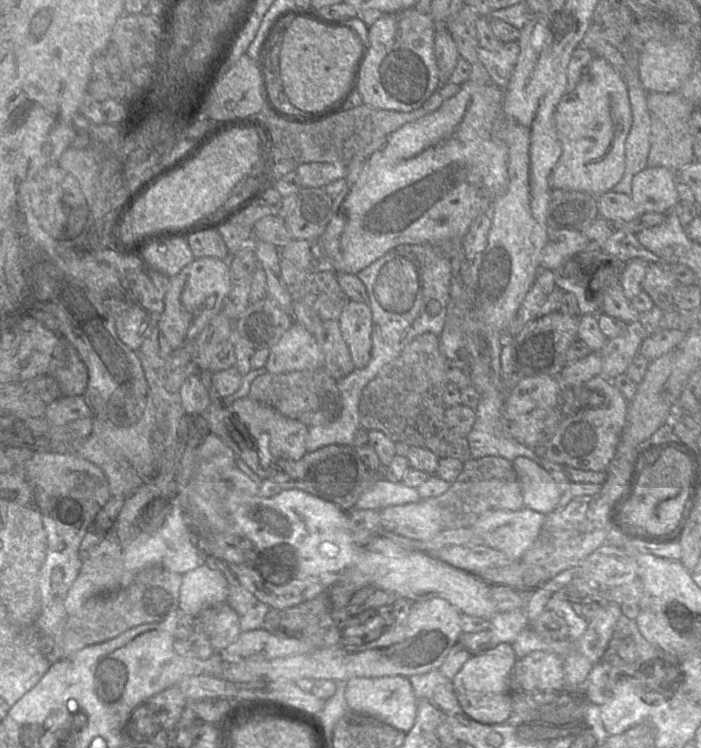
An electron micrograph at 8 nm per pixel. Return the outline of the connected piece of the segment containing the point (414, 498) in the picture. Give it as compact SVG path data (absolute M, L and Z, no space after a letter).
M385 478L373 483L355 502L354 508L367 510L388 505L420 503L421 498L416 491L401 484L392 484Z

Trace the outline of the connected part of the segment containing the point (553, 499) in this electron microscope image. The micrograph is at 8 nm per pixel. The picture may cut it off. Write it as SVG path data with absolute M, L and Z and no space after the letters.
M519 458L513 468L517 475L526 509L547 516L554 512L562 493L551 475L538 461Z

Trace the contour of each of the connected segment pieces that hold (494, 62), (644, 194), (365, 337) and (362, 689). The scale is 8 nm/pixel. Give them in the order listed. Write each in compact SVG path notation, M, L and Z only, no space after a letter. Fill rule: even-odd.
M517 42L505 43L498 51L480 48L481 64L491 80L499 87L509 81L519 56Z
M645 168L631 180L629 196L642 213L671 214L678 203L677 177L676 172Z
M352 300L340 319L340 327L355 367L367 367L373 355L372 313L369 304Z
M376 676L349 680L345 688L345 702L355 714L380 720L409 732L418 715L418 698L411 678L404 676Z

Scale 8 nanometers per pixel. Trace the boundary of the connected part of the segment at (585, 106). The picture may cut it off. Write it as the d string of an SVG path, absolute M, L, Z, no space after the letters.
M594 58L581 73L580 85L565 93L554 115L561 154L552 170L551 184L553 188L600 195L621 178L632 113L628 88L609 63Z

